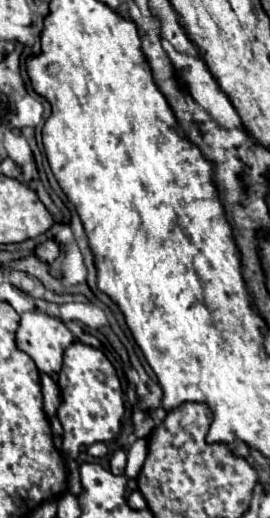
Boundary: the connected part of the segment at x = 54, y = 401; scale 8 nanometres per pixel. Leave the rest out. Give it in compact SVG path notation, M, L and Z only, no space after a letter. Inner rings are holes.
M41 375L41 391L43 391L43 403L47 417L53 417L57 413L57 407L61 405L61 393L57 383L49 375Z

